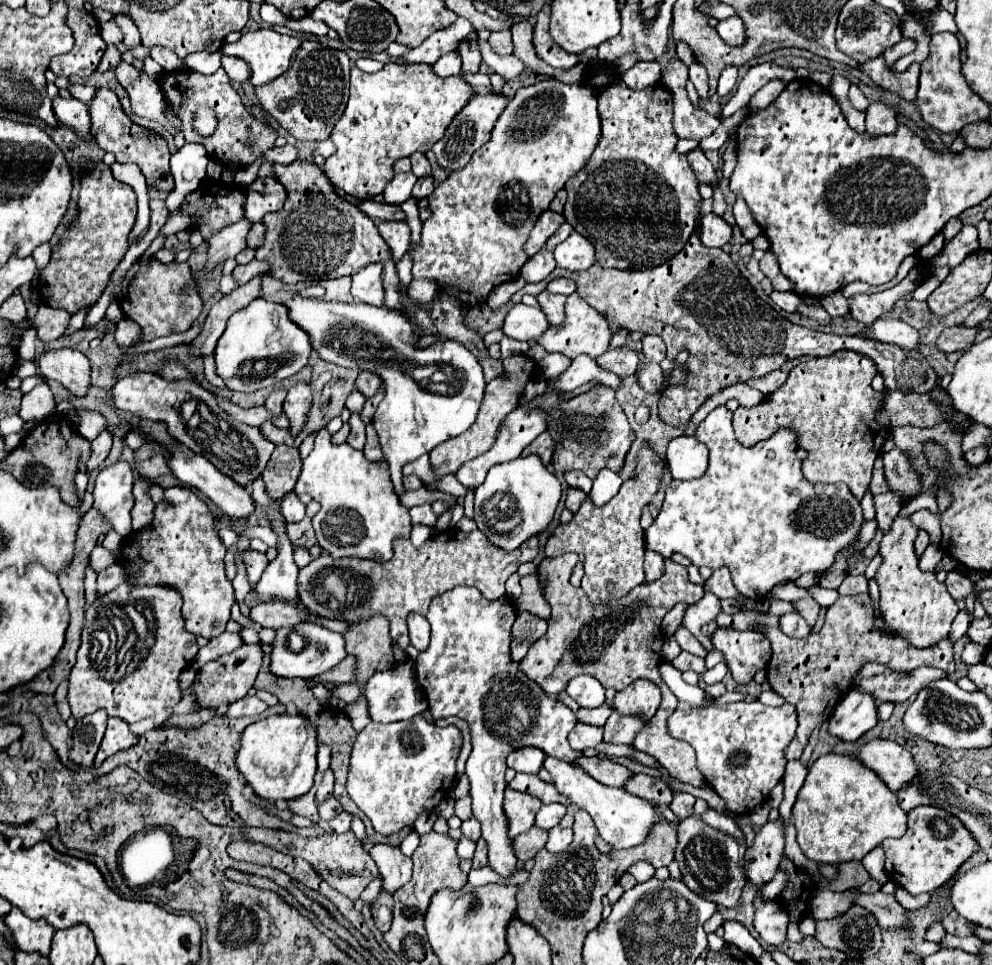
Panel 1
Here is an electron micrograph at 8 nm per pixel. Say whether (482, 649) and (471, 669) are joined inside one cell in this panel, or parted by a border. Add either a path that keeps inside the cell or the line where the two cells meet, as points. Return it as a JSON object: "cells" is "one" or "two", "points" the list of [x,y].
{"cells":"one","points":[[476,659]]}

